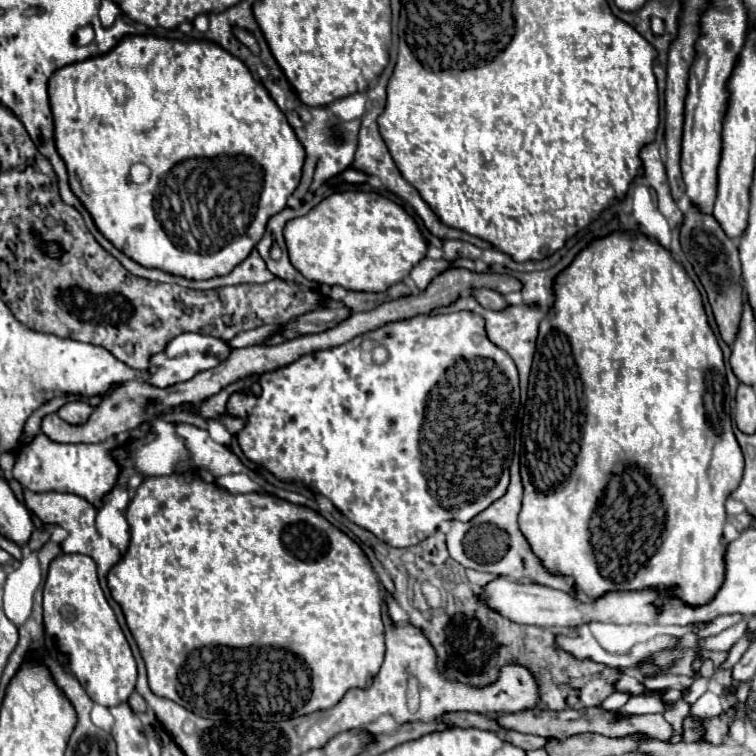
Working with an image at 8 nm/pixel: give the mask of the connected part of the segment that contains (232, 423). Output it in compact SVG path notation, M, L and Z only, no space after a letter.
M220 415L218 421L230 431L230 435L236 435L236 433L244 427L244 421L242 421L242 419L236 419L236 417L232 417L232 415Z

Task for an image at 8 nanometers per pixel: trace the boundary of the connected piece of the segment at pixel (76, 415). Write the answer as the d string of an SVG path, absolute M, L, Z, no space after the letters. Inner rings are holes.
M82 401L66 403L64 407L58 409L58 417L70 425L82 425L88 421L90 415L92 415L92 407L88 403L82 403Z

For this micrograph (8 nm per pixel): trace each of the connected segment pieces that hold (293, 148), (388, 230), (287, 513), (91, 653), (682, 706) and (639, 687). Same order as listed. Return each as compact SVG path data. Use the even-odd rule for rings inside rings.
M128 35L106 55L90 57L86 61L70 63L58 69L48 81L48 95L50 95L54 127L56 127L56 149L68 167L72 191L80 197L84 207L90 211L102 235L114 247L120 247L120 251L124 251L126 255L132 255L132 259L136 259L144 267L156 267L170 275L196 279L196 281L210 279L216 275L228 275L240 261L244 261L250 255L250 251L262 239L268 219L286 207L286 199L294 193L294 189L300 183L306 153L294 129L284 119L284 113L270 99L268 91L252 77L246 63L230 55L226 49L222 49L216 43L194 41L194 39L178 41L178 39L164 39L164 37ZM134 163L144 163L150 169L150 179L142 185L136 185L130 179L130 167Z
M344 191L320 201L308 215L292 219L284 227L284 237L292 265L310 281L324 285L340 285L350 291L386 291L390 285L402 281L420 259L426 257L426 241L406 211L380 193Z
M172 473L162 477L146 477L136 489L136 495L132 497L126 509L126 519L130 525L130 547L122 555L120 563L112 567L108 575L108 587L114 601L120 603L126 615L126 623L146 663L148 681L154 695L166 697L204 719L278 723L284 719L294 719L314 711L330 709L346 695L346 691L354 687L364 689L378 675L380 665L384 661L384 623L380 611L382 591L378 577L372 569L368 555L360 549L360 545L354 543L340 529L330 525L316 511L302 505L294 505L274 495L262 495L262 493L232 495L228 491L218 489L214 483L206 483L202 479L186 483L182 475ZM288 653L304 661L304 665L310 669L312 685L304 685L304 673L300 673L300 661L280 661L286 659Z
M62 553L50 563L44 585L44 627L46 637L56 639L58 649L68 653L68 669L78 677L94 702L114 707L130 697L138 677L136 661L116 615L100 589L92 557Z
M678 699L678 703L670 709L670 711L664 711L664 717L666 717L666 721L672 725L672 729L674 729L674 733L672 733L672 737L668 739L668 743L680 743L682 741L682 733L684 733L684 729L682 729L682 721L684 721L684 717L690 713L690 707L688 707L688 703L684 701L684 699Z
M624 675L624 677L618 677L618 681L614 683L614 689L618 693L628 693L628 695L652 695L654 691L644 687L644 683L638 679L638 677L632 677L632 675Z

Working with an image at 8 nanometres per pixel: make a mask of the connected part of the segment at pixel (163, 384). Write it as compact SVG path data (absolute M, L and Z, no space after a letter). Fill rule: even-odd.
M182 333L182 335L174 337L162 351L158 351L150 357L150 369L144 371L144 381L152 387L166 389L170 385L192 379L200 371L216 367L216 363L222 363L228 357L228 351L232 351L232 349L222 339L200 335L200 333Z

